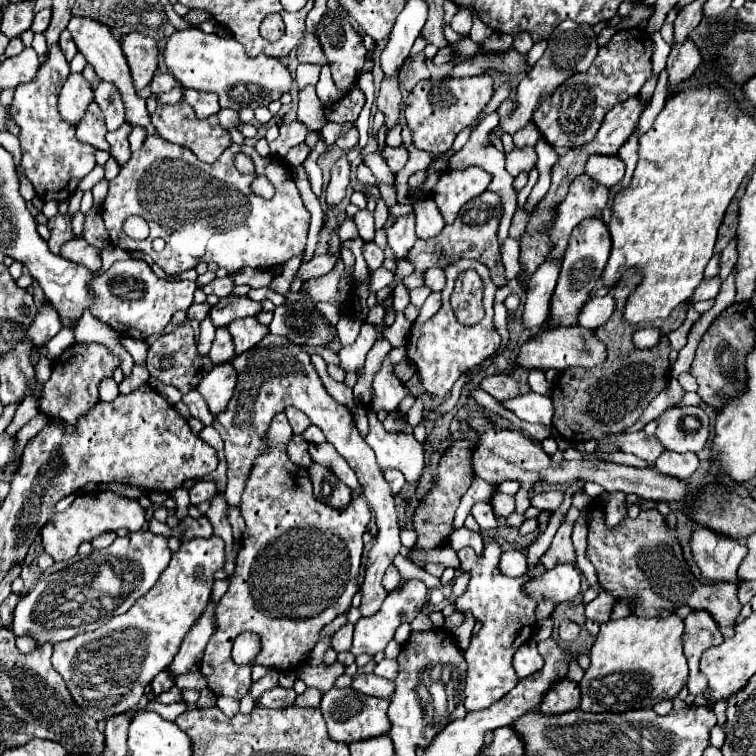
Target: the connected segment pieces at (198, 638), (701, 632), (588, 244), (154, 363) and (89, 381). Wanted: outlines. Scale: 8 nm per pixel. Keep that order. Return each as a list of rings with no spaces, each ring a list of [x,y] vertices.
[[[209,598],[205,612],[197,618],[195,626],[185,636],[177,656],[173,658],[173,664],[169,666],[169,672],[171,672],[173,678],[179,676],[179,674],[187,674],[193,668],[199,668],[205,646],[207,646],[209,638],[213,636],[213,614],[215,614],[215,600]]]
[[[693,610],[684,619],[684,623],[683,650],[687,656],[687,664],[689,664],[687,688],[695,696],[707,688],[705,678],[699,674],[699,658],[703,650],[707,650],[709,646],[721,644],[724,638],[713,616],[705,610]]]
[[[601,218],[597,220],[583,220],[571,234],[569,248],[565,252],[561,274],[557,280],[557,288],[551,300],[551,326],[575,326],[577,314],[585,300],[589,298],[591,288],[599,282],[601,272],[605,268],[605,262],[609,258],[611,250],[611,236]]]
[[[181,324],[179,328],[171,330],[169,334],[157,336],[153,340],[153,344],[149,346],[149,354],[147,354],[147,370],[153,378],[171,384],[175,388],[179,388],[183,394],[189,394],[191,390],[197,388],[197,384],[207,376],[207,372],[211,372],[213,362],[207,356],[201,356],[197,350],[197,342],[193,336],[193,330],[189,330],[187,324]]]
[[[73,344],[67,348],[59,360],[53,362],[53,374],[43,386],[43,394],[39,398],[39,410],[55,420],[65,420],[67,428],[71,430],[75,420],[85,414],[97,400],[97,384],[101,378],[111,376],[113,370],[119,366],[119,360],[107,352],[101,344]]]

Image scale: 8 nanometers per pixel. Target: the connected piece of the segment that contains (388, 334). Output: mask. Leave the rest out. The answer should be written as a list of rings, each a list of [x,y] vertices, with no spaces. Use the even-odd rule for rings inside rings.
[[[397,314],[397,320],[391,326],[383,326],[383,334],[393,346],[405,346],[409,332],[411,332],[411,322],[405,320],[403,314]]]

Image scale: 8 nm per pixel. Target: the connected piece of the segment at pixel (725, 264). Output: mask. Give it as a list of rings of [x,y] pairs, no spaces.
[[[733,238],[733,240],[725,246],[725,250],[721,252],[721,268],[719,268],[721,280],[727,278],[727,274],[729,274],[731,268],[735,266],[735,262],[737,262],[737,238]]]

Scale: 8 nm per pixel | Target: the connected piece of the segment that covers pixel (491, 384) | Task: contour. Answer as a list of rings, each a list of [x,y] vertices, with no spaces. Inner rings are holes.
[[[489,374],[481,380],[481,390],[489,392],[497,400],[507,400],[507,398],[513,398],[513,396],[527,392],[529,386],[519,384],[517,380],[513,380],[511,376],[505,376],[505,374]]]

